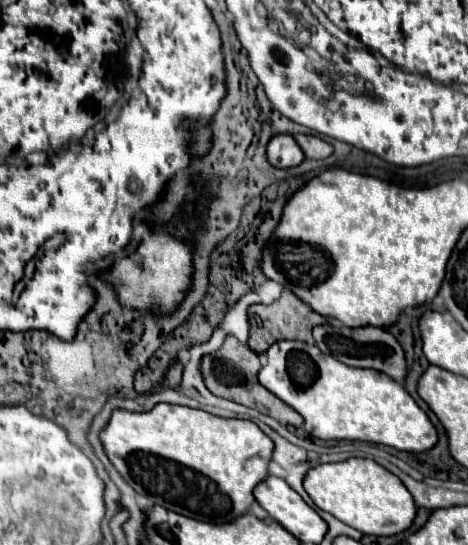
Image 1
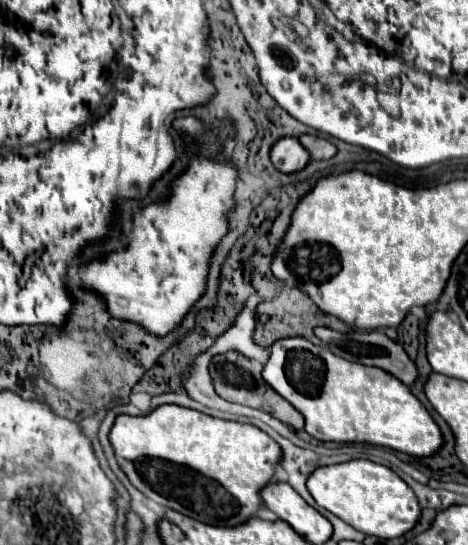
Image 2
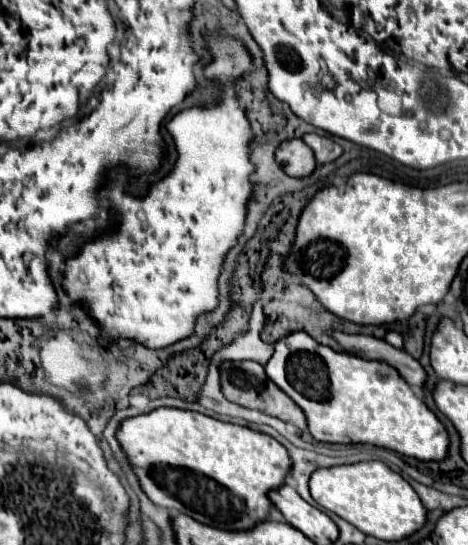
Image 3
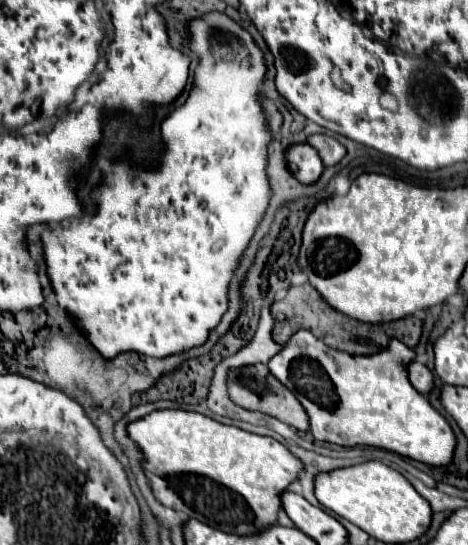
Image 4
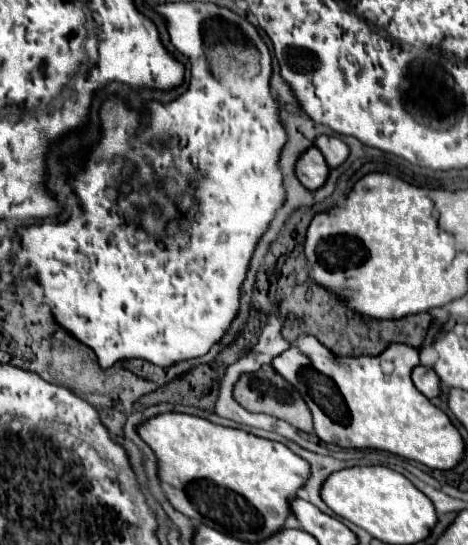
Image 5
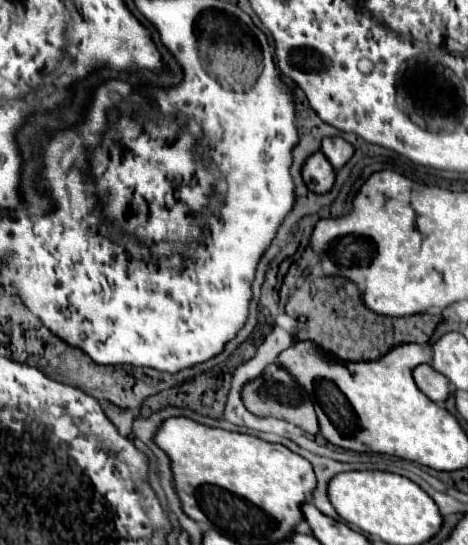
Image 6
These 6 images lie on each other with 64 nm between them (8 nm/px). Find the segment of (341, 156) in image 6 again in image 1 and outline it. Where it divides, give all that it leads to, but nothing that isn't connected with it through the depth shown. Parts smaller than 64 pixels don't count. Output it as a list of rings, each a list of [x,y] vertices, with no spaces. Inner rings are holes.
[[[296,134],[294,140],[298,142],[298,146],[302,148],[304,156],[306,158],[314,158],[314,160],[320,160],[320,158],[326,158],[332,154],[332,146],[324,140],[320,140],[318,136],[308,136],[308,134]]]

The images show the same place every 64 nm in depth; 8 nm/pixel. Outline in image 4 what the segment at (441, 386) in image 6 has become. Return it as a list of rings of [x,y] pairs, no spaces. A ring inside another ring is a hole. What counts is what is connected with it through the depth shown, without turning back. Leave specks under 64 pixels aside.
[[[412,360],[412,362],[406,366],[406,370],[408,370],[408,380],[410,380],[410,384],[412,384],[418,392],[422,392],[422,394],[430,392],[430,388],[432,388],[432,372],[430,372],[422,362]]]

